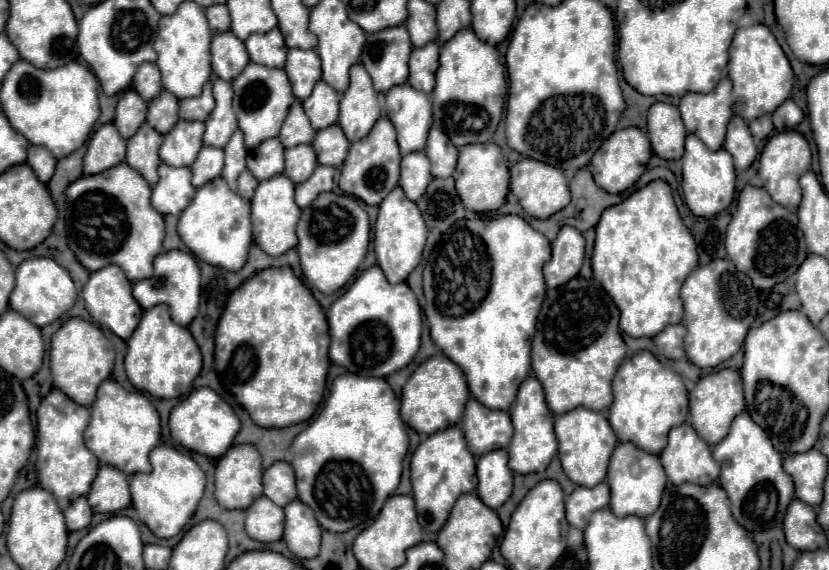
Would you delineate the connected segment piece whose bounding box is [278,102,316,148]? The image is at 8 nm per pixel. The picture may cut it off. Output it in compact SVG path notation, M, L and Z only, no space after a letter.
M296 102L288 118L284 120L284 128L280 130L280 142L284 148L292 148L298 144L310 144L316 136L316 130L308 124L308 116L304 116L304 110L300 108L300 102Z

